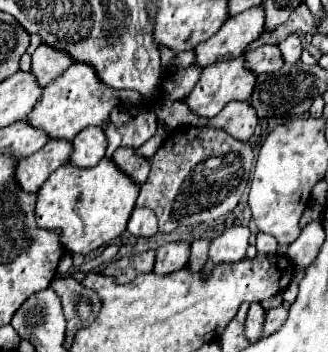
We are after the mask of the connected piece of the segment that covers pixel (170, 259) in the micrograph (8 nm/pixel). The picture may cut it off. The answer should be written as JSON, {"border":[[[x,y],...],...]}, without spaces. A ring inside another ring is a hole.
{"border":[[[175,241],[175,243],[167,243],[157,247],[157,259],[155,259],[155,273],[157,275],[167,275],[173,273],[181,267],[185,267],[185,263],[189,261],[189,253],[191,253],[191,243],[187,241]]]}

